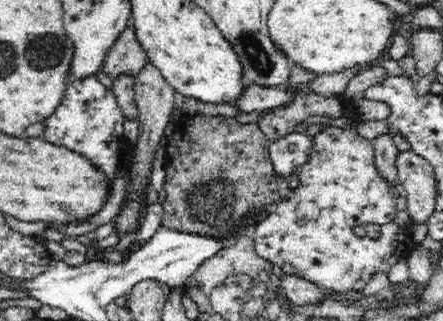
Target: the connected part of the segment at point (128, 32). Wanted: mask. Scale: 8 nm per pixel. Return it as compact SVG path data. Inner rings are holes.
M128 26L114 41L114 45L106 54L102 71L111 76L112 80L122 74L136 76L148 62L146 52L135 38L134 28Z

